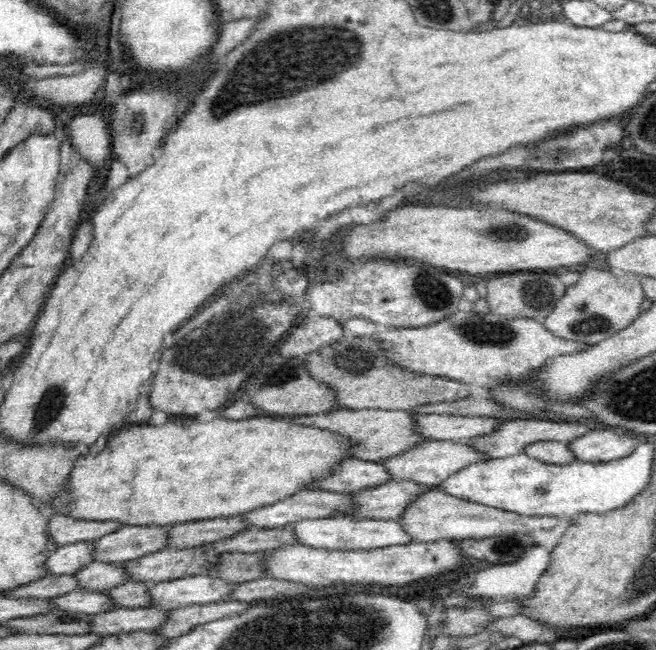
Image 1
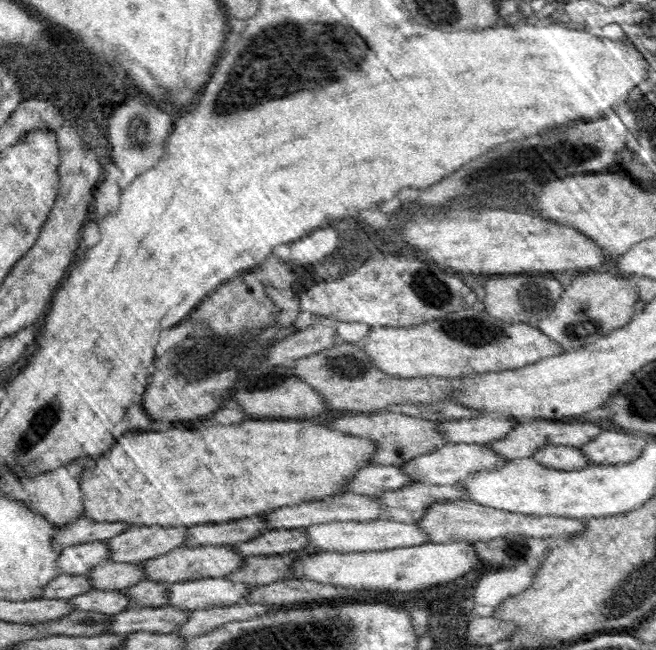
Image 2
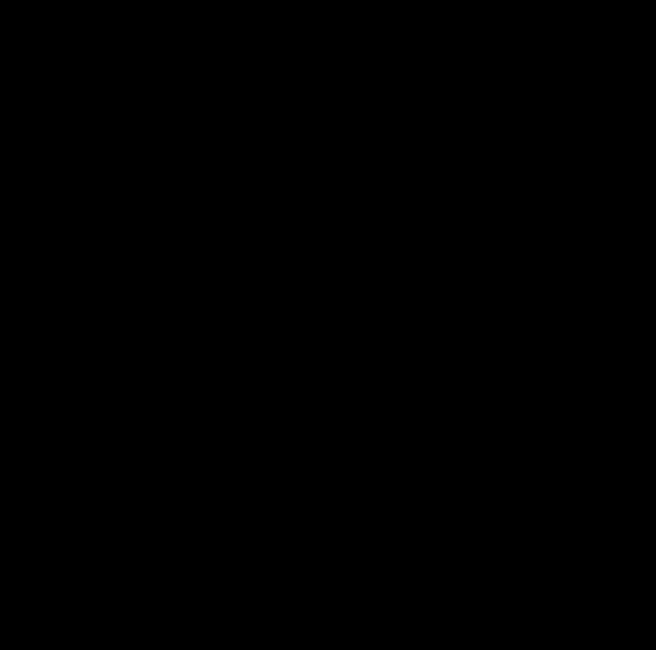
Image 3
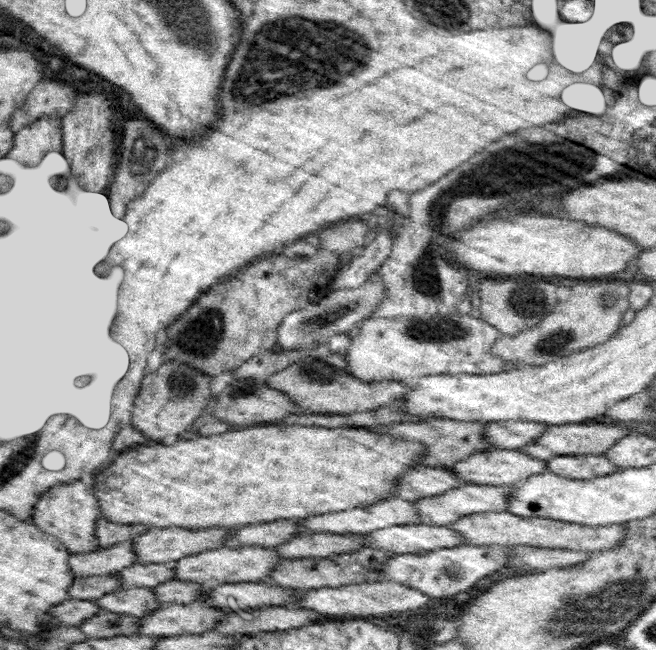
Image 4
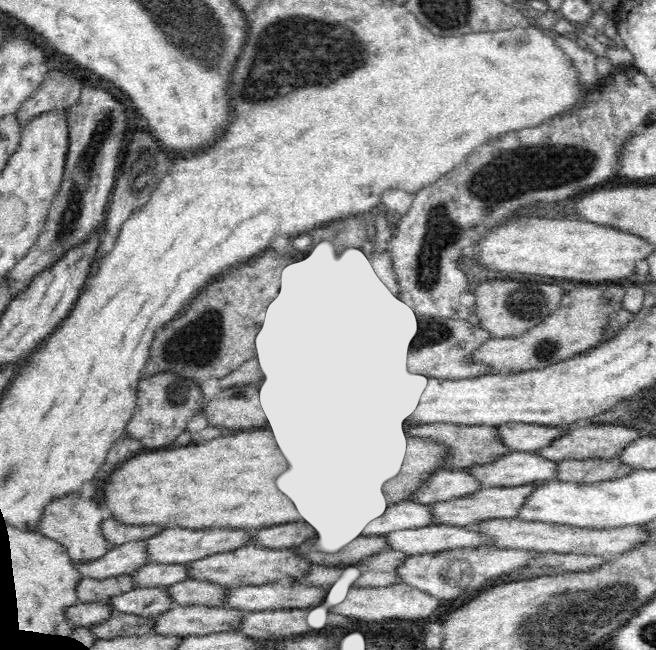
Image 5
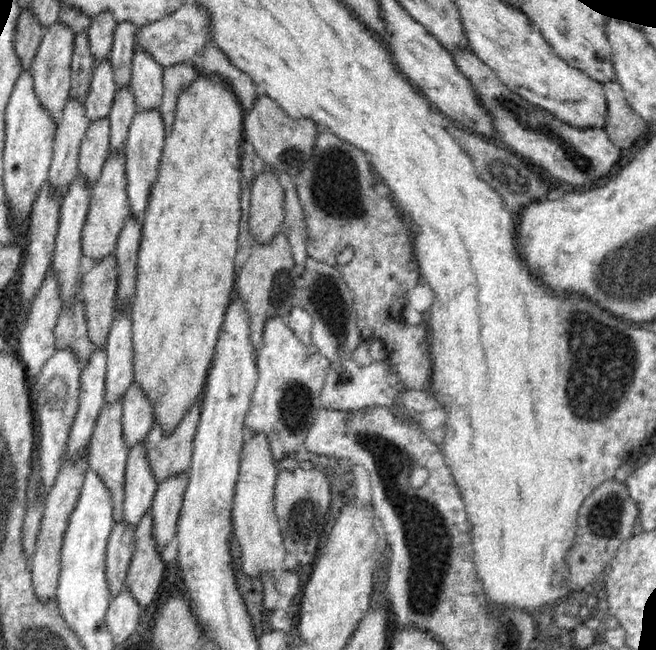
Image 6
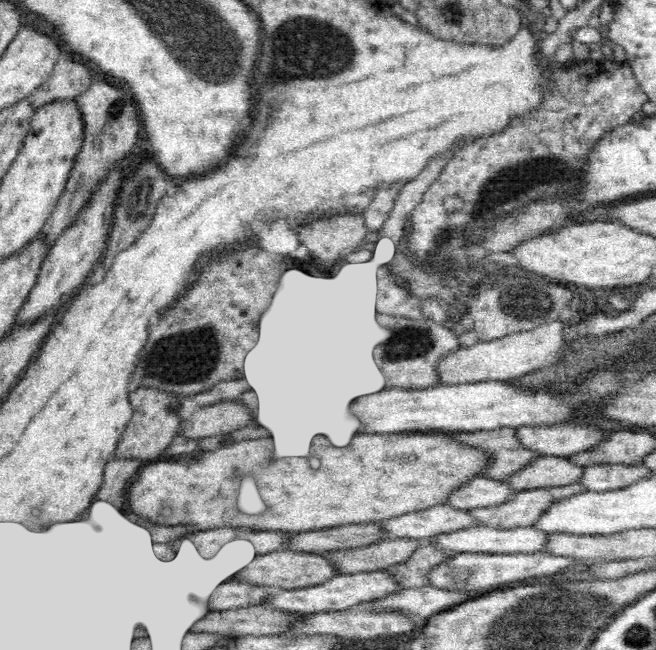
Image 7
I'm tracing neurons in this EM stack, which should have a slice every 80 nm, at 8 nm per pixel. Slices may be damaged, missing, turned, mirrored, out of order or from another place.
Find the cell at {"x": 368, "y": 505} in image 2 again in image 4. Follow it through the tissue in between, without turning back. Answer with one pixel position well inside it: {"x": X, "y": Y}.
{"x": 391, "y": 512}

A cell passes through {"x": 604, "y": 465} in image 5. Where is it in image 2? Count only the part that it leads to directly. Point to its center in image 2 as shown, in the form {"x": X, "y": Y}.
{"x": 560, "y": 458}

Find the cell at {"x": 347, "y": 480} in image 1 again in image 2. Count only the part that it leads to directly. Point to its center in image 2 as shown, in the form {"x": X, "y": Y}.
{"x": 373, "y": 480}

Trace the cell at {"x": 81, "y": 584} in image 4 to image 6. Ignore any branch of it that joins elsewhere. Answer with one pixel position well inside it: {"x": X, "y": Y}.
{"x": 121, "y": 58}

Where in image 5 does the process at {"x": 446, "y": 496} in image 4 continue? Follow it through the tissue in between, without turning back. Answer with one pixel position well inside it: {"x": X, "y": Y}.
{"x": 492, "y": 503}

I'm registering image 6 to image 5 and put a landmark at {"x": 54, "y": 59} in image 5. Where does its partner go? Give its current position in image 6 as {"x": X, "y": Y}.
{"x": 651, "y": 122}

